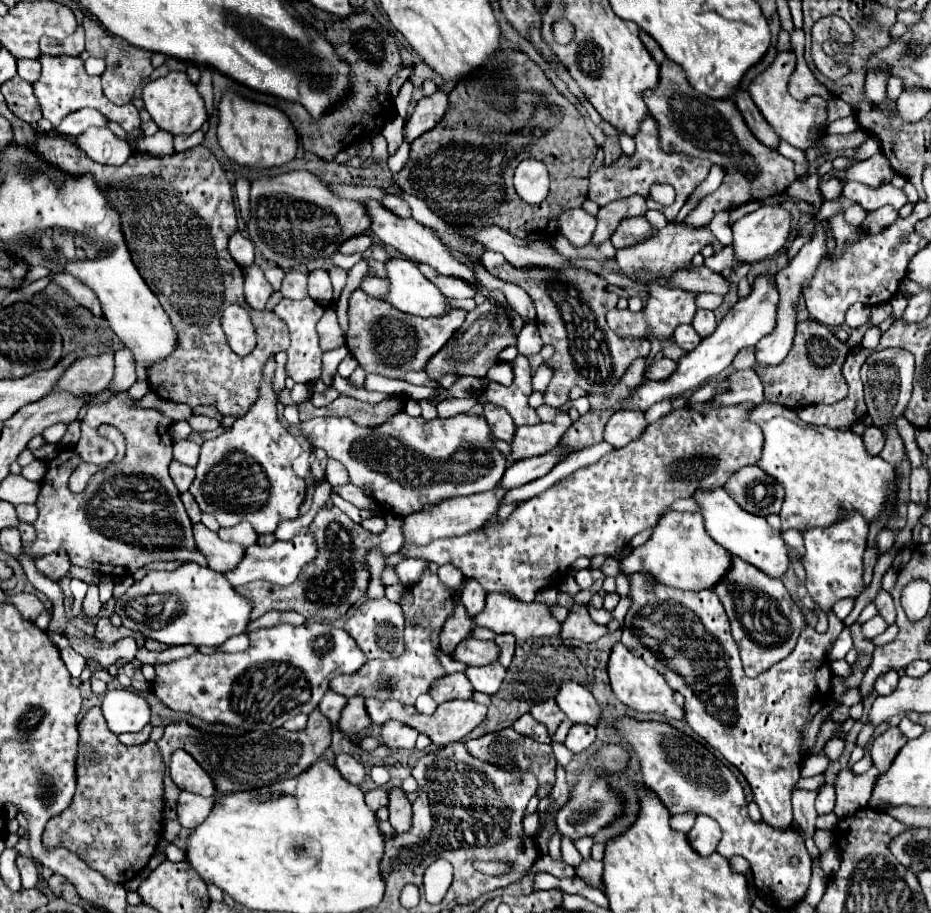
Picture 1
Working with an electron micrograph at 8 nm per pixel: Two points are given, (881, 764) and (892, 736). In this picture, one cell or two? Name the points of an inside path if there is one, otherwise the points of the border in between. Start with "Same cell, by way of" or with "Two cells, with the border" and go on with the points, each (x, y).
Same cell, by way of (891, 750)

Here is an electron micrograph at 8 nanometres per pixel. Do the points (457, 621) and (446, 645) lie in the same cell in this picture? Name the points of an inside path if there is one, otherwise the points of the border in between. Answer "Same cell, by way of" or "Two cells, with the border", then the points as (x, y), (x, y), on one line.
Same cell, by way of (447, 630)

